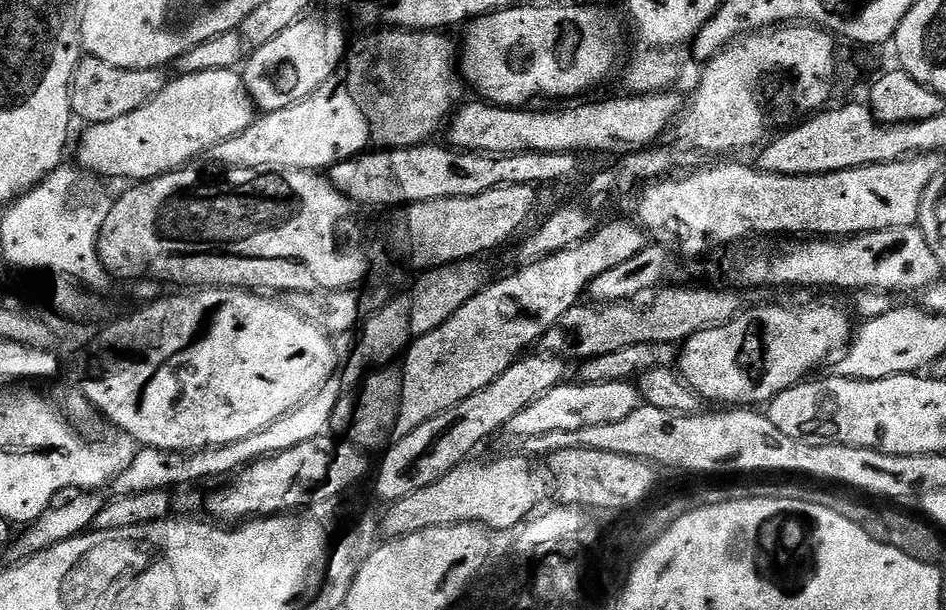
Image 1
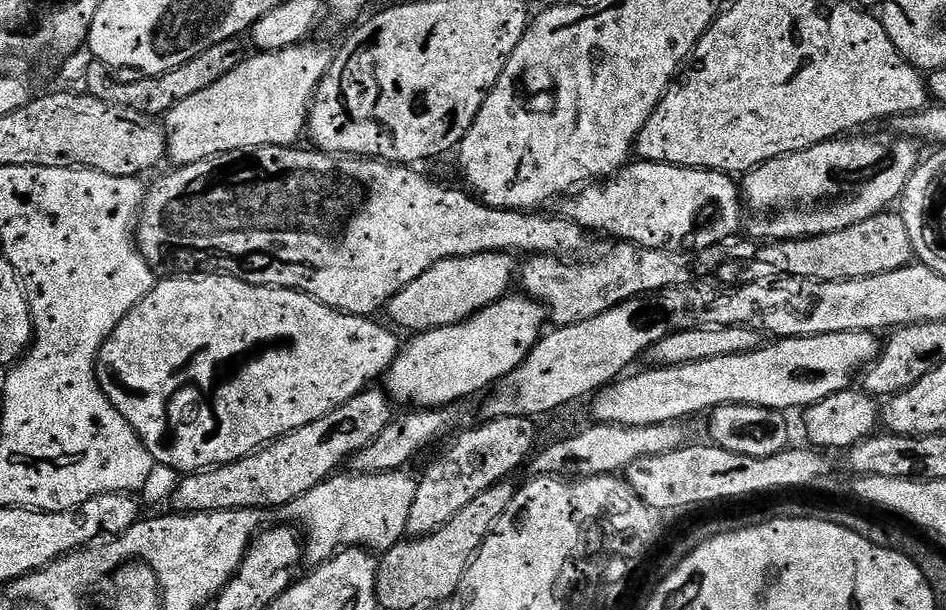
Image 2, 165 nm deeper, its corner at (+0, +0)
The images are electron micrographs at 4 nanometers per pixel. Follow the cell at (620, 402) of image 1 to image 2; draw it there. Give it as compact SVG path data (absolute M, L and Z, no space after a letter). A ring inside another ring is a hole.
M839 332L821 336L789 336L777 339L776 344L765 343L752 352L743 352L726 358L706 358L702 362L690 362L682 366L669 368L649 367L649 372L640 372L637 376L625 375L606 388L595 393L592 404L592 420L602 424L625 424L625 426L654 426L684 422L687 416L696 416L699 412L707 413L723 404L749 404L773 408L787 413L788 408L803 410L812 404L830 398L835 392L847 392L853 387L852 379L859 377L880 355L881 341L875 332Z

